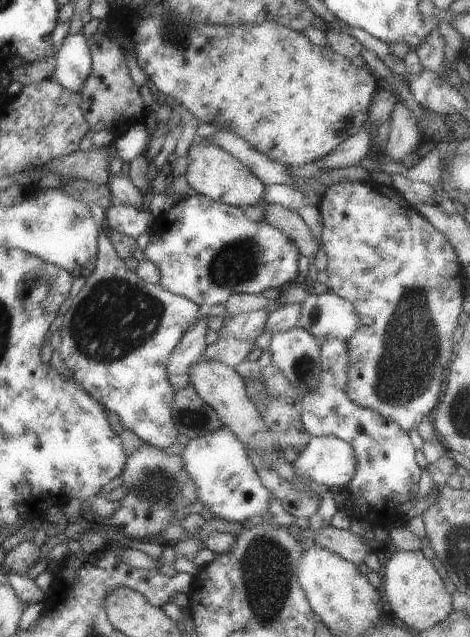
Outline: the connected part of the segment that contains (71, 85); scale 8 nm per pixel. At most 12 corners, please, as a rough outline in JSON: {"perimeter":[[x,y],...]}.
{"perimeter":[[82,31],[68,33],[55,52],[53,77],[81,93],[92,57]]}

